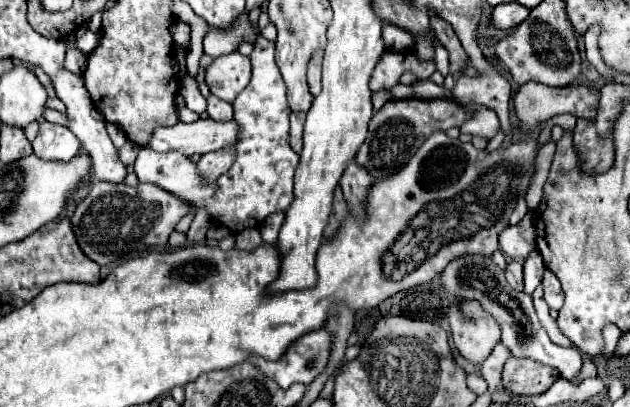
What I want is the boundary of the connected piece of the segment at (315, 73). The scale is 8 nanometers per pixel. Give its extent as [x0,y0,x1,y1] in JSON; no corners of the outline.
[308,52,322,96]

